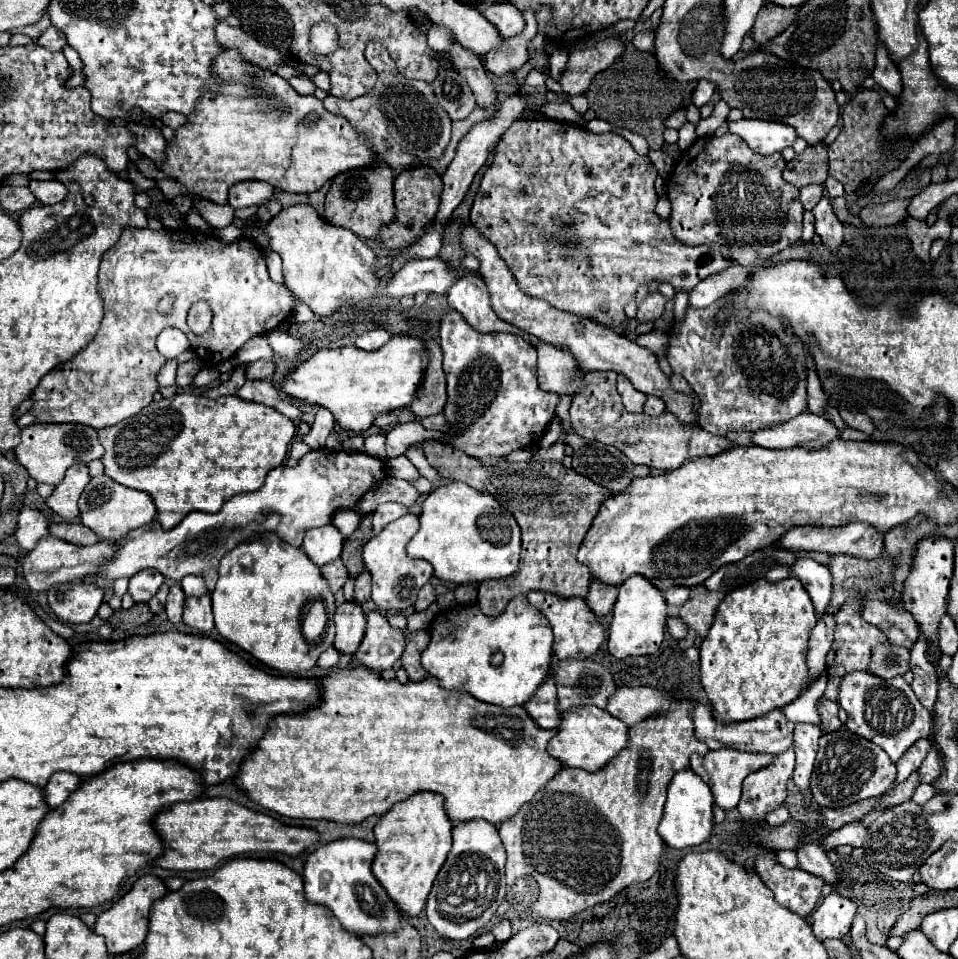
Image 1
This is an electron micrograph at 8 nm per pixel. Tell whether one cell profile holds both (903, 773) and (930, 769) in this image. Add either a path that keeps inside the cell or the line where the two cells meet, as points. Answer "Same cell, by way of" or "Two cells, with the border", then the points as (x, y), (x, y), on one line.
Two cells, with the border (918, 770), (922, 765), (922, 762), (928, 755), (928, 753), (930, 752), (931, 748), (933, 747)

